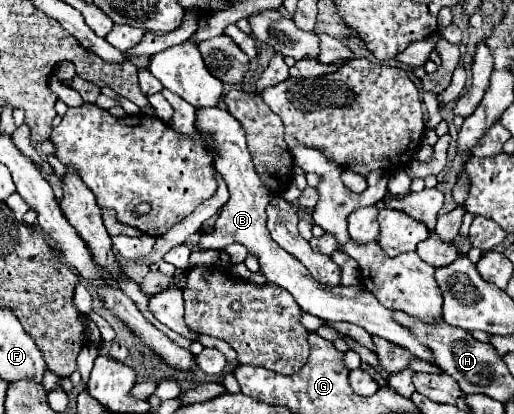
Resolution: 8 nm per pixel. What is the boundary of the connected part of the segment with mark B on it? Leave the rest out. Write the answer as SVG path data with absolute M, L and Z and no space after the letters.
M219 107L197 109L195 125L197 125L197 129L213 135L213 143L219 151L215 167L221 173L221 177L223 177L229 193L231 193L231 199L221 209L221 215L215 221L213 233L203 233L201 235L201 245L205 249L225 249L231 243L241 243L247 249L249 255L255 255L259 259L261 273L267 277L267 281L283 287L285 291L289 291L293 295L293 299L297 301L297 305L301 305L301 309L305 313L311 313L315 317L327 319L327 321L347 321L347 323L359 325L369 335L383 337L393 345L409 349L409 353L413 353L417 359L427 361L431 365L437 365L435 357L433 357L433 351L427 349L427 345L421 345L409 333L409 329L403 329L403 325L399 325L393 319L393 313L389 309L385 309L365 287L359 287L359 285L343 287L343 285L339 285L339 287L331 289L331 287L319 285L313 277L309 277L309 271L297 259L293 259L293 255L285 253L285 249L281 249L269 237L265 209L267 209L269 201L273 199L273 193L269 193L269 187L265 187L265 183L259 181L257 171L253 167L253 161L251 161L251 155L249 155L247 145L245 145L245 131L229 111L223 111Z

